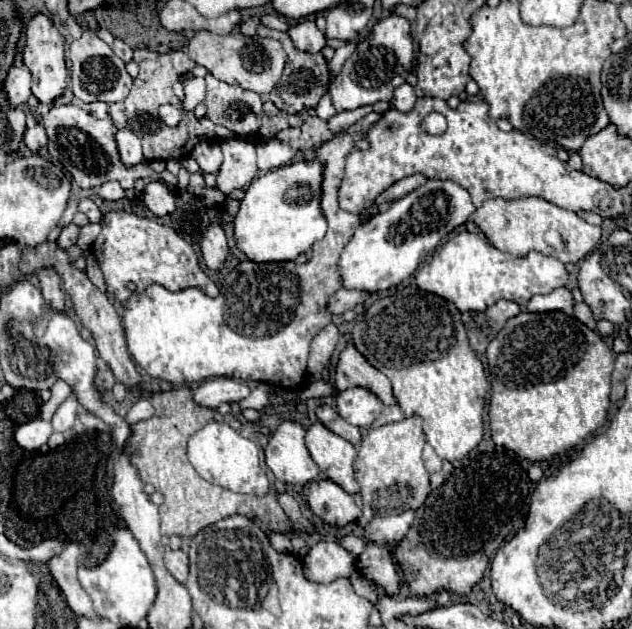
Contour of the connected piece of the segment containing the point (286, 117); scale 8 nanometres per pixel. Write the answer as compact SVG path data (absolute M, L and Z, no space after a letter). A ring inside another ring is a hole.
M270 100L264 102L264 116L262 116L262 128L260 128L260 136L274 136L278 134L280 130L286 130L286 128L294 128L294 126L300 126L302 120L300 116L292 116L292 114L286 114L282 110L278 110Z

